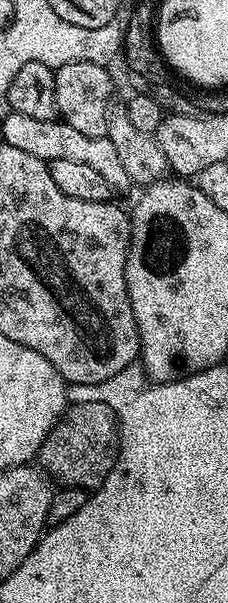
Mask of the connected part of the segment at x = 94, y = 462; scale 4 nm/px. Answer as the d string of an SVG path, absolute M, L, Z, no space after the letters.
M102 402L72 404L40 446L39 463L53 481L69 488L95 490L108 477L116 461L120 433L114 410Z

